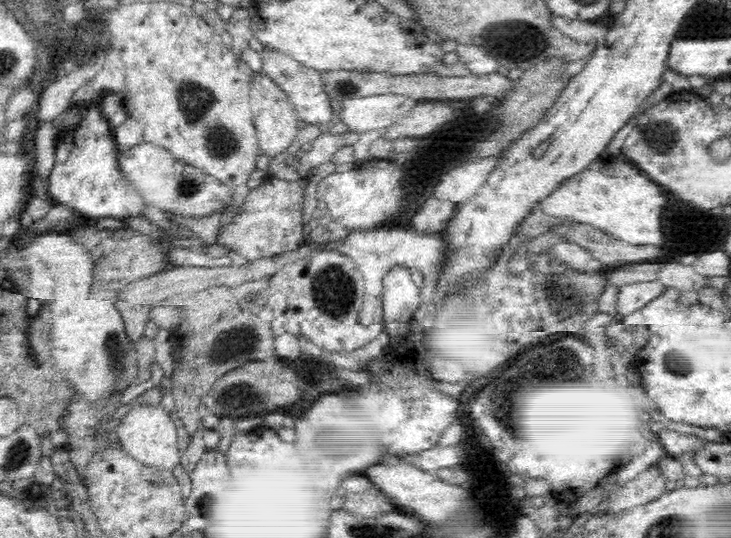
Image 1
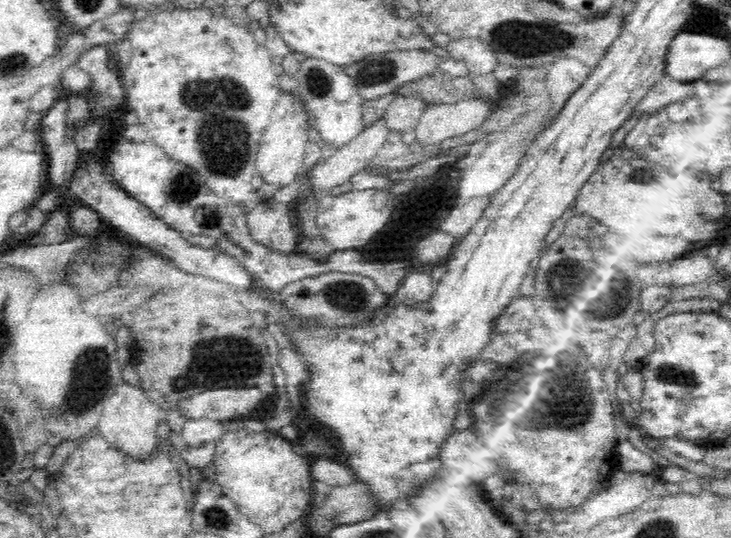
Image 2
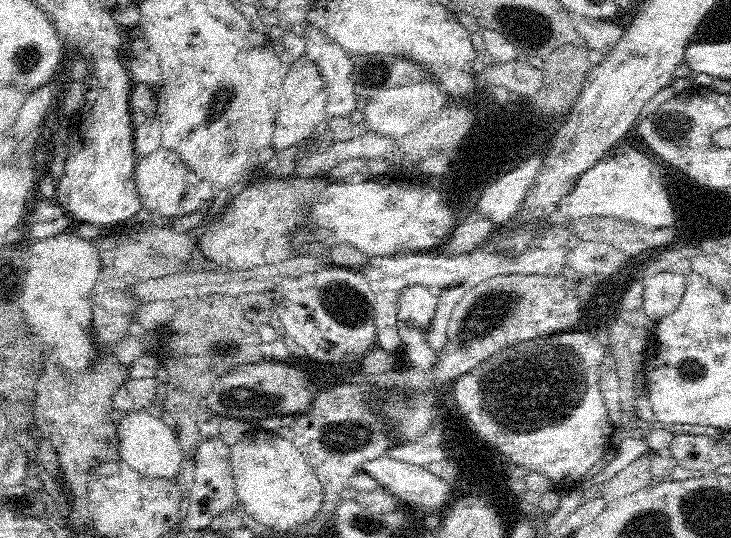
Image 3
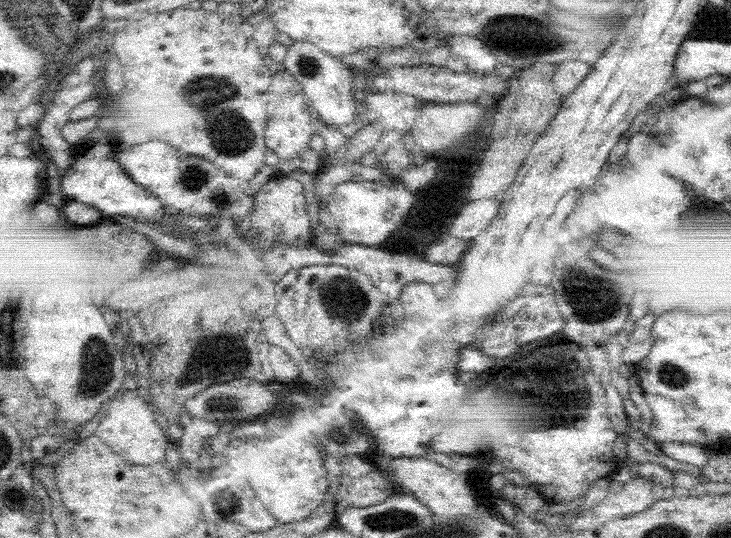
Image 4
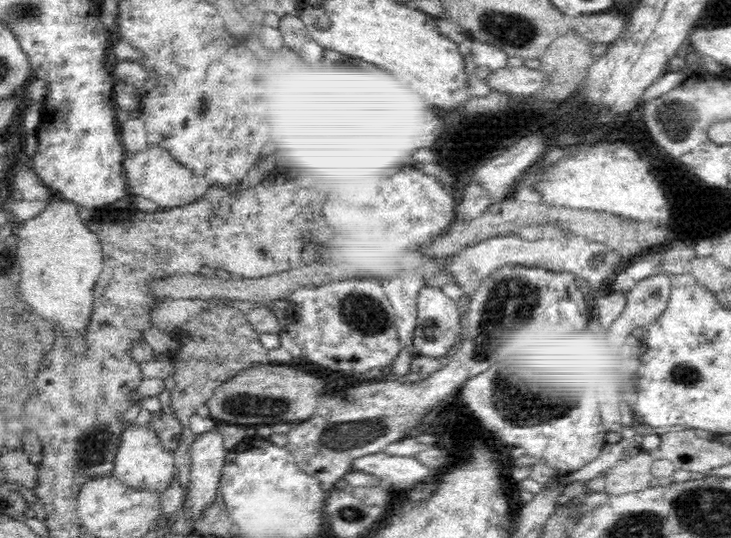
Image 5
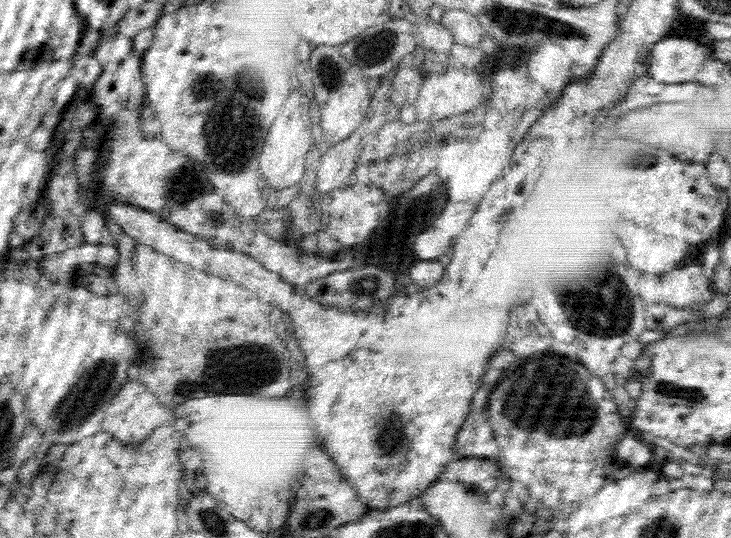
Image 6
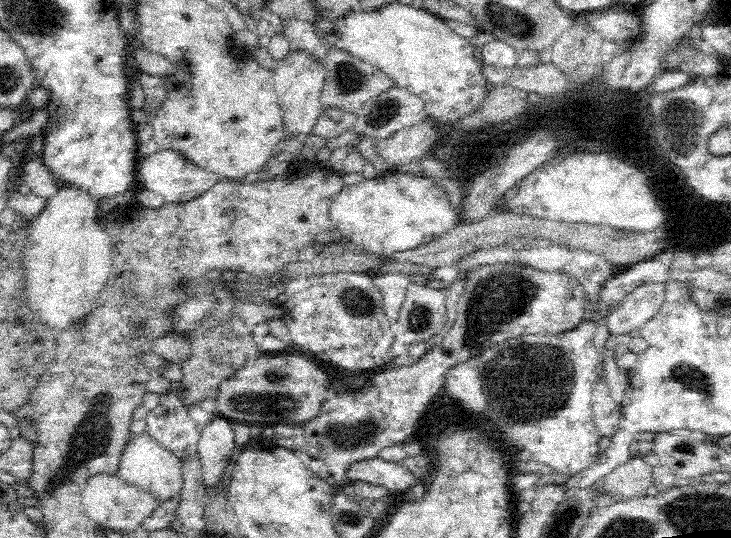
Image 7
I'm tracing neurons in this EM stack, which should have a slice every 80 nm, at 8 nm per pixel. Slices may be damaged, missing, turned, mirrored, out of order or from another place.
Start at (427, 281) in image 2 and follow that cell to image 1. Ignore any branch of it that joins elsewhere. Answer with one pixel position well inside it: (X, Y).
(400, 297)

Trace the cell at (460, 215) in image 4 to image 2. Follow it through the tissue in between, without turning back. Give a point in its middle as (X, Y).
(459, 221)

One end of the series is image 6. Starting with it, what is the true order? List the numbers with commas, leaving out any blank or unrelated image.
6, 2, 4, 1, 3, 5, 7

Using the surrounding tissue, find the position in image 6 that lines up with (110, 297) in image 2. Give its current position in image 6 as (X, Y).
(124, 301)

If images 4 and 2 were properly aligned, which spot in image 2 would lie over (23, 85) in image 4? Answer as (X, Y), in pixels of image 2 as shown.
(30, 71)

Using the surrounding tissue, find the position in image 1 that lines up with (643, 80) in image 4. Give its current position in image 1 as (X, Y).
(632, 80)

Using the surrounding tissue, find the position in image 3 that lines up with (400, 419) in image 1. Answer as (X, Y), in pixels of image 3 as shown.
(396, 413)

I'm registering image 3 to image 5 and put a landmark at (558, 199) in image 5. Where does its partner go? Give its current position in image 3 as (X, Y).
(564, 210)

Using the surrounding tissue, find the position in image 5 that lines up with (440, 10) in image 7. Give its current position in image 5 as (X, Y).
(432, 10)

